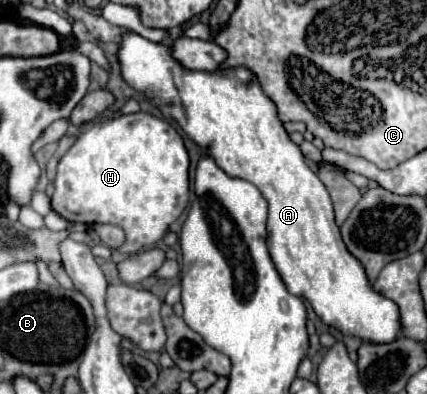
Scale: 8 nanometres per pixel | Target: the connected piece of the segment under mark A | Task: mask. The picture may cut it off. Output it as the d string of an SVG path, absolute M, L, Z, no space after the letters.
M138 34L124 36L118 50L118 58L122 62L122 76L130 86L160 104L162 112L172 116L202 150L210 152L210 156L228 176L248 180L262 192L264 200L268 202L266 242L274 266L282 276L286 288L292 294L306 298L316 316L324 322L324 326L334 328L342 336L354 336L368 344L396 342L402 336L398 304L370 286L362 262L348 252L340 236L340 228L336 226L334 204L326 186L322 184L318 174L306 164L300 148L288 138L286 130L282 128L282 122L276 116L276 106L272 104L272 100L264 96L256 82L250 82L252 74L246 68L236 68L230 72L216 70L212 74L182 70L182 66L170 56L168 46L154 44Z

